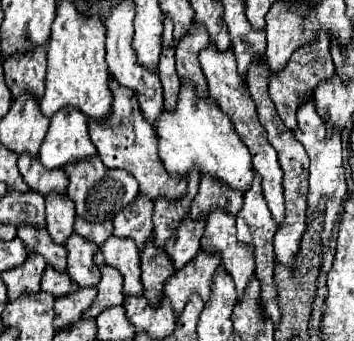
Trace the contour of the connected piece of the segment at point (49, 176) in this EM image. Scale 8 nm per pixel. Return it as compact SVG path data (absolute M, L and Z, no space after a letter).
M22 153L18 157L18 169L28 183L28 187L36 189L42 195L48 193L66 193L68 177L64 169L46 169L38 157L30 157L30 153Z

